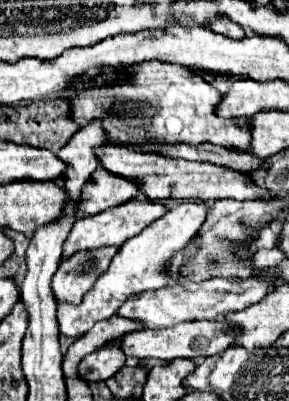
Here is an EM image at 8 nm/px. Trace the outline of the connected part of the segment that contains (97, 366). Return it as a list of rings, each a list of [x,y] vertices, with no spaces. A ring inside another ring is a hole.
[[[102,346],[82,358],[78,366],[78,376],[84,382],[100,382],[112,378],[124,366],[124,352],[118,346]]]

